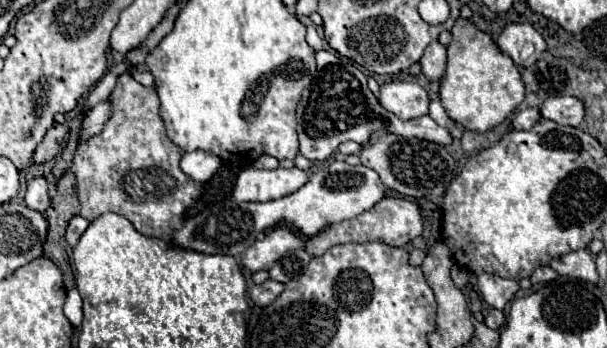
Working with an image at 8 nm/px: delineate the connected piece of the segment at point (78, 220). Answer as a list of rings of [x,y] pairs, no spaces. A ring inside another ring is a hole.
[[[82,216],[72,218],[70,224],[68,224],[68,228],[66,228],[66,242],[68,242],[70,246],[76,246],[78,240],[80,240],[80,236],[84,234],[84,230],[86,230],[88,226],[90,226],[90,222],[88,222],[86,218],[82,218]]]

